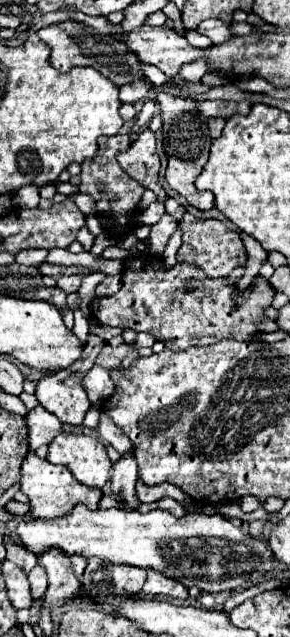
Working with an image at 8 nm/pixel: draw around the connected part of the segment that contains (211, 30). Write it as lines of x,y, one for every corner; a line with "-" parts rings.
207,19
207,21
203,21
199,25
197,33
207,35
213,41
213,45
221,45
221,43
225,43
225,41
229,41
233,37
229,27
231,27
231,23
223,23
219,19

